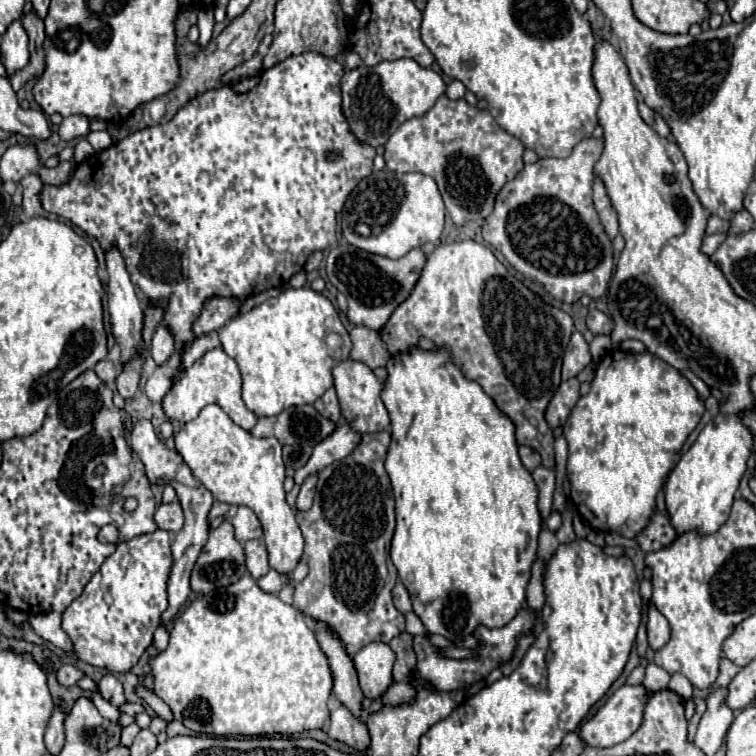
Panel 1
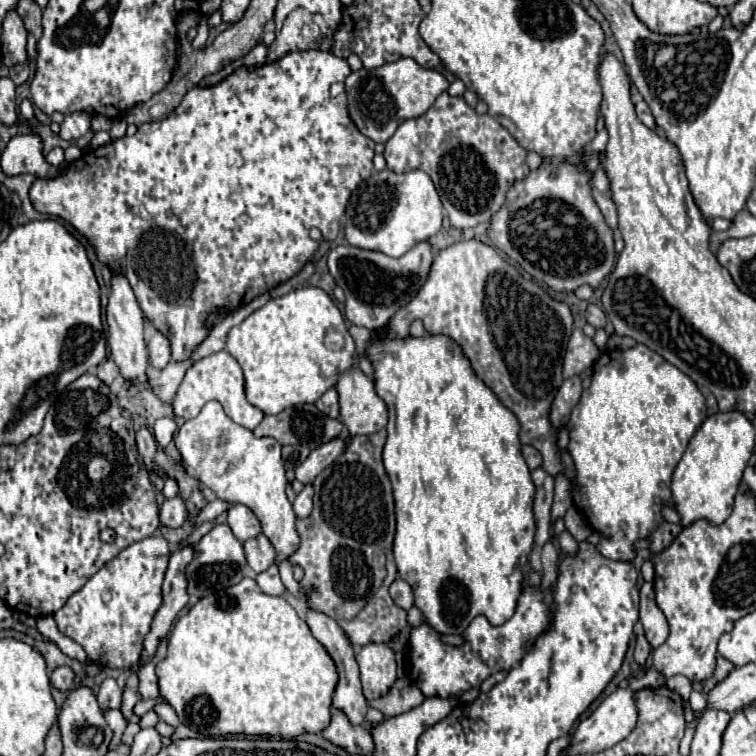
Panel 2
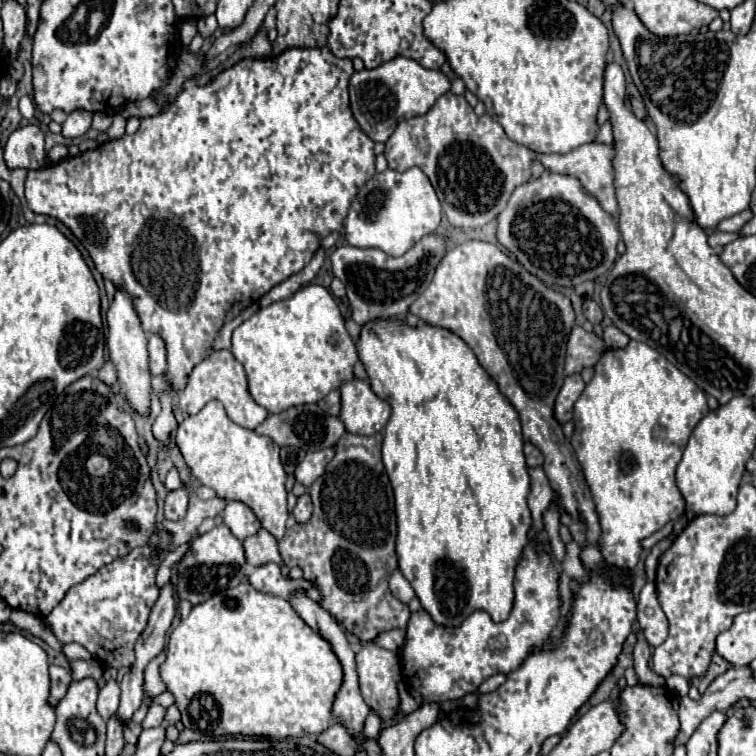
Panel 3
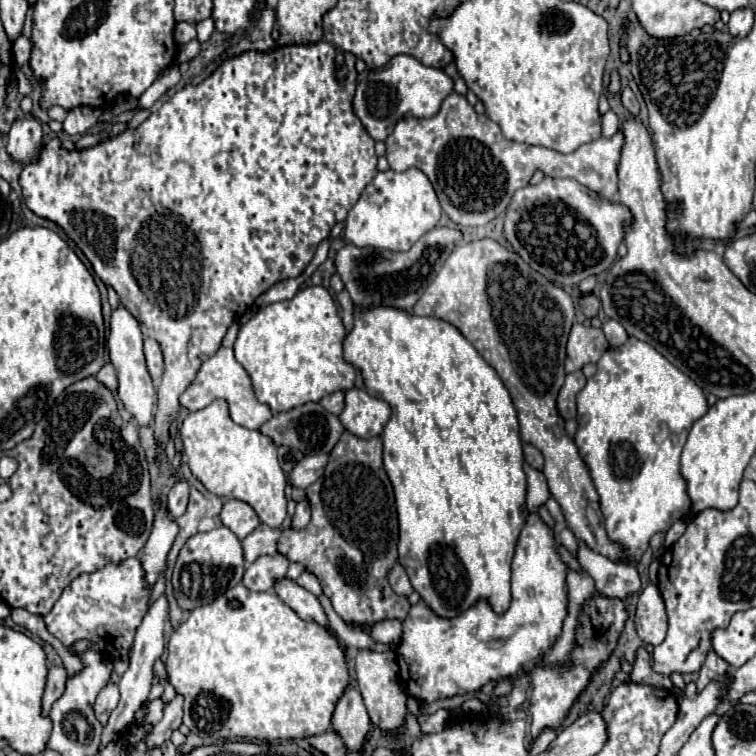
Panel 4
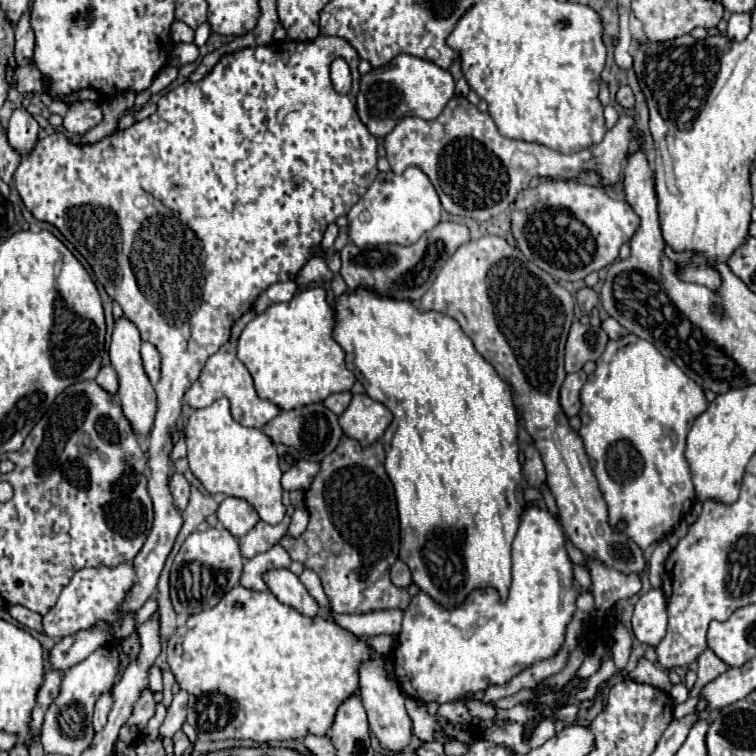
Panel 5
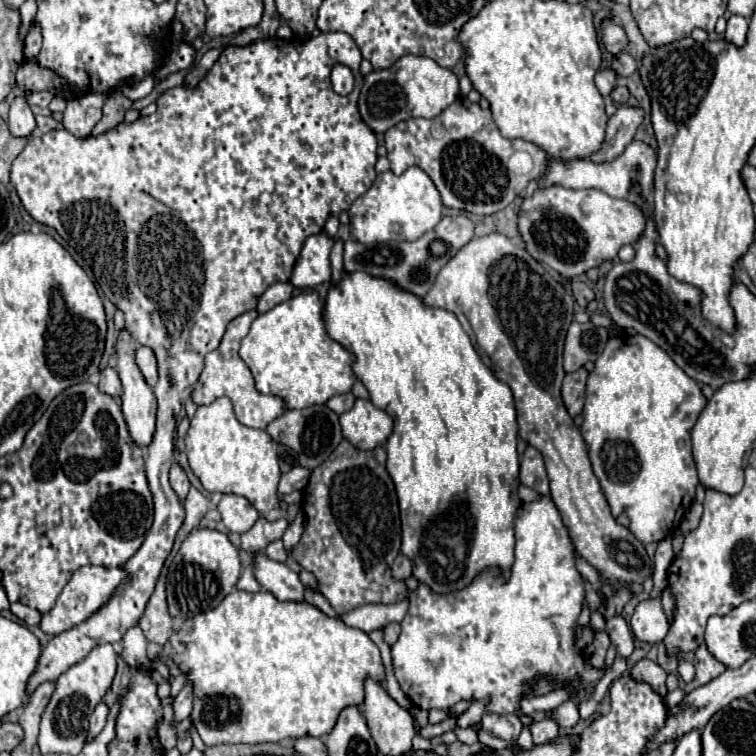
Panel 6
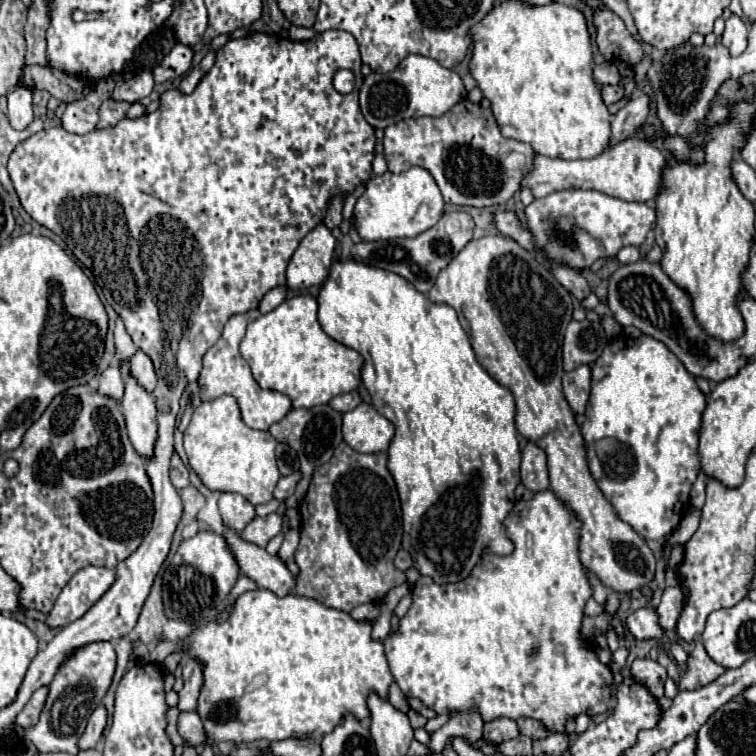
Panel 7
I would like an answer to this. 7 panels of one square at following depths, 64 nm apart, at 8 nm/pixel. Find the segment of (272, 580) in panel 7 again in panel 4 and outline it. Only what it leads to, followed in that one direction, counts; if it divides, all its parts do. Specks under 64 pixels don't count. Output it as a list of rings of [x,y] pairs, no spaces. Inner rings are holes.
[[[282,580],[282,582],[278,582],[278,584],[276,584],[276,594],[278,594],[302,620],[306,620],[306,622],[316,622],[316,624],[320,624],[320,626],[324,626],[324,628],[328,628],[328,630],[332,632],[332,628],[330,628],[330,624],[328,624],[328,618],[326,618],[326,612],[324,612],[324,608],[320,606],[320,602],[318,602],[318,598],[316,598],[314,594],[310,594],[308,590],[296,586],[292,580]]]

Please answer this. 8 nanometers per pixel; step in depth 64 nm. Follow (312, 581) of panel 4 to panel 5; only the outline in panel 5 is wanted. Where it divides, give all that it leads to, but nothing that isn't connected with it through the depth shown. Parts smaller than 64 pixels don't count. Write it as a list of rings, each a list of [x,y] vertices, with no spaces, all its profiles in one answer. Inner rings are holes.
[[[304,570],[300,574],[300,582],[306,586],[306,590],[316,598],[316,602],[320,604],[320,610],[324,612],[328,608],[328,600],[326,600],[326,594],[322,590],[322,584],[320,584],[320,578],[312,572],[312,570]]]

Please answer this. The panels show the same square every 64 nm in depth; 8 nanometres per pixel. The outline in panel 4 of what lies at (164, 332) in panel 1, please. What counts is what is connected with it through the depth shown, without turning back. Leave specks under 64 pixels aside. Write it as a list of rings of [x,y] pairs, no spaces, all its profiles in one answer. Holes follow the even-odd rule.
[[[146,338],[144,340],[144,354],[146,354],[146,364],[148,364],[148,372],[152,376],[152,380],[158,384],[164,372],[164,356],[162,356],[162,348],[160,344],[156,344],[156,340]]]

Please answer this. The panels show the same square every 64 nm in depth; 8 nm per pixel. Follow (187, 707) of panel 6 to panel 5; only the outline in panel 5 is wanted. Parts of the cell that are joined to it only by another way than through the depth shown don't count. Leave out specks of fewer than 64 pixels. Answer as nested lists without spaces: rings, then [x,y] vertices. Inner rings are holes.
[[[178,692],[166,712],[166,720],[160,726],[160,738],[170,738],[174,736],[176,730],[180,730],[180,726],[184,724],[186,718],[186,700],[188,694],[186,692]]]

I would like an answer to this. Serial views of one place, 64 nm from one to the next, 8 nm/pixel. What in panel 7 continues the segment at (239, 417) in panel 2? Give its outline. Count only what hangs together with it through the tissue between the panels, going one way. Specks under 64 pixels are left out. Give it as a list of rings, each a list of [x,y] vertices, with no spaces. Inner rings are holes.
[[[254,309],[250,310],[250,312],[244,312],[244,314],[236,314],[226,322],[220,340],[204,356],[204,368],[200,372],[198,386],[200,386],[200,400],[202,402],[210,402],[210,400],[214,400],[214,398],[218,398],[222,394],[230,394],[238,402],[238,408],[240,408],[244,424],[248,424],[250,428],[256,428],[256,430],[268,430],[270,424],[274,424],[274,422],[278,422],[278,420],[282,420],[286,416],[286,412],[292,408],[292,402],[290,402],[288,396],[284,396],[280,392],[262,390],[256,384],[256,380],[254,380],[254,376],[250,372],[250,366],[246,364],[246,360],[238,352],[238,346],[240,346],[240,342],[244,338],[246,326],[252,320],[256,320],[258,316],[260,316],[259,309]]]

